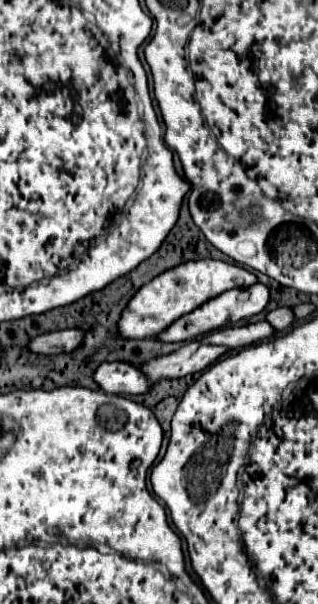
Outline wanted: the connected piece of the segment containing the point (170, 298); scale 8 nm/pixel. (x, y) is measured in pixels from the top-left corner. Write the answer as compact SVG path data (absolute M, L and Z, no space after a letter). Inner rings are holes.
M217 259L181 263L173 269L157 275L151 283L141 287L141 291L137 291L137 295L129 301L129 307L125 307L125 311L117 323L119 337L123 337L123 339L155 337L161 331L165 331L175 319L197 309L199 305L221 295L223 291L229 291L235 287L251 287L253 283L257 283L257 277L253 273L249 273L247 269L233 265L233 263L225 263L225 261L217 261ZM177 279L183 279L183 285L179 285Z

